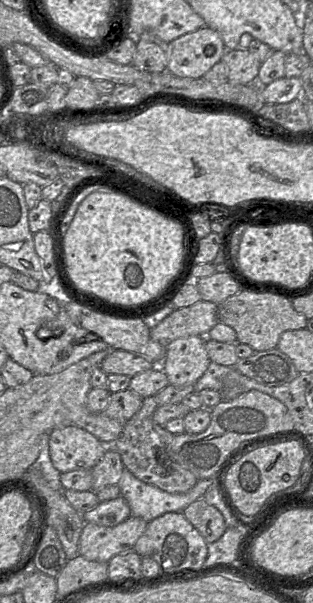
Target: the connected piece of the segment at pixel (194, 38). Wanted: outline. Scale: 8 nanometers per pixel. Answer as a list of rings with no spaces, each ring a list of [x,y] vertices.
[[[204,26],[168,44],[167,71],[182,78],[202,78],[225,52],[218,32]]]

